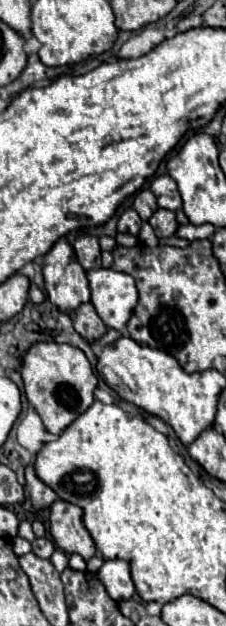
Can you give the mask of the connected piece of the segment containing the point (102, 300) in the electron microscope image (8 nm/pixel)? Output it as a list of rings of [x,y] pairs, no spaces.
[[[111,268],[87,272],[91,288],[91,304],[101,320],[119,332],[127,332],[127,320],[137,304],[137,286],[131,276]]]

